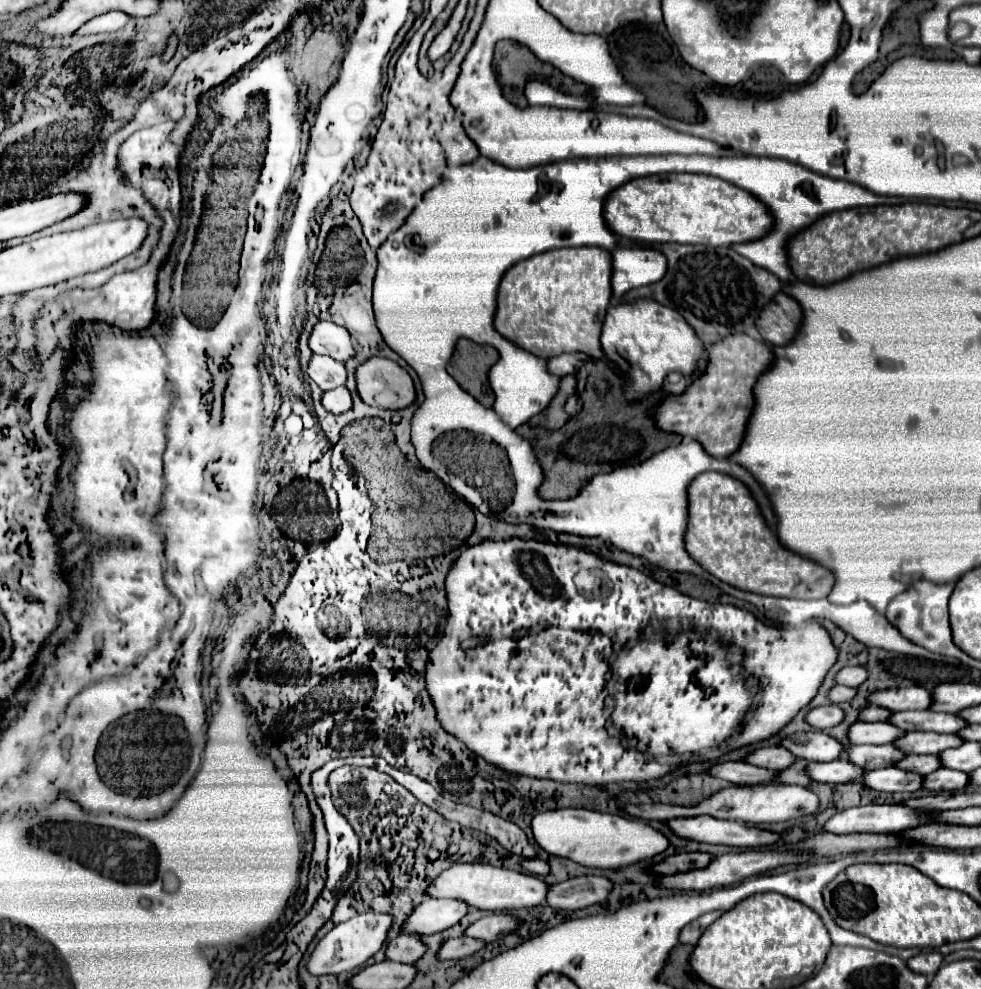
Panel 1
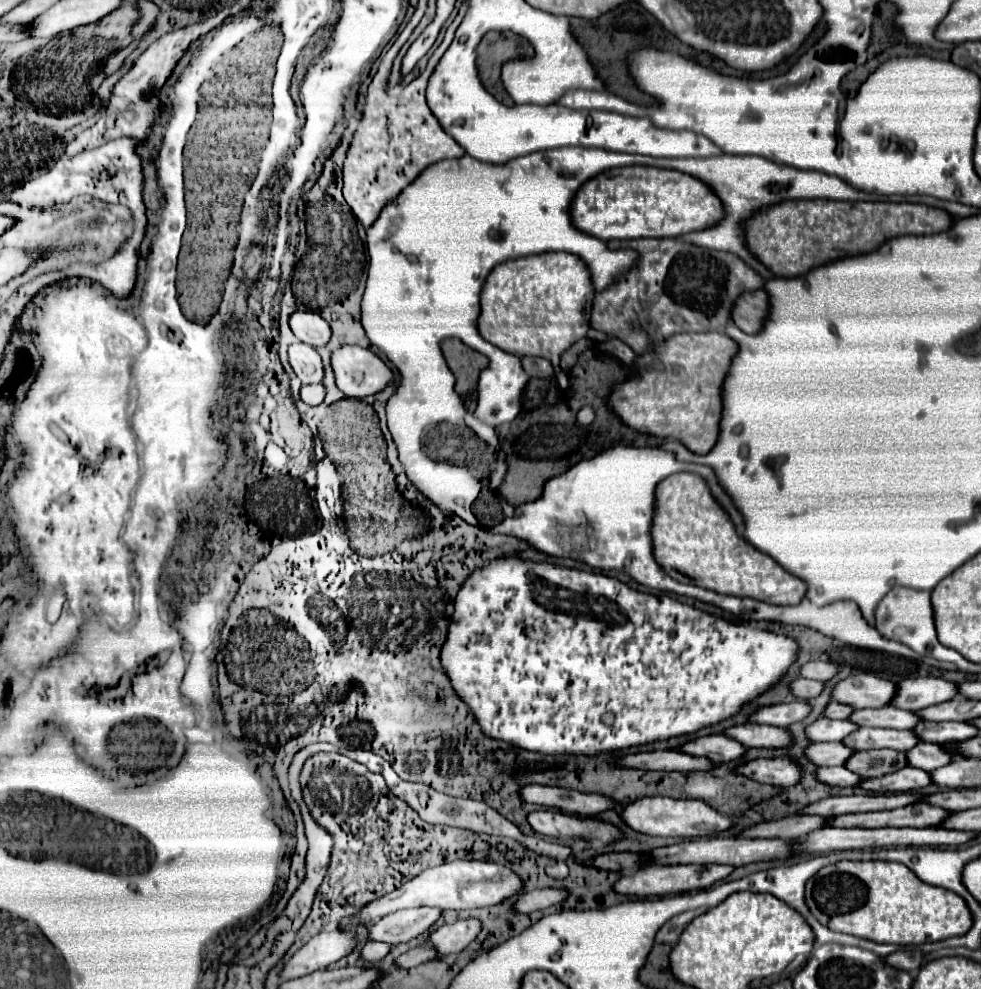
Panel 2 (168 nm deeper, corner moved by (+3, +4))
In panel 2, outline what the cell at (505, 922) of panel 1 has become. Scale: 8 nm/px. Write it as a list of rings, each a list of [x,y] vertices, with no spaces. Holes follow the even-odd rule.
[[[468,918],[468,920],[458,920],[450,926],[442,926],[438,928],[432,936],[430,942],[438,948],[440,958],[452,952],[460,952],[464,950],[482,930],[482,922],[478,918]]]

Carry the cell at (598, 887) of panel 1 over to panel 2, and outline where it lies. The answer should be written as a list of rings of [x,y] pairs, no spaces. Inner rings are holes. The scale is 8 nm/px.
[[[542,888],[542,890],[534,890],[534,892],[526,892],[518,896],[514,908],[520,914],[530,914],[530,912],[554,906],[554,904],[562,904],[568,896],[570,892],[566,888]]]

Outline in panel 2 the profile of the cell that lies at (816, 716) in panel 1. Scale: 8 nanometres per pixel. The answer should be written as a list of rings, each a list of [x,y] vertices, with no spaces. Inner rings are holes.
[[[790,702],[790,704],[776,704],[776,706],[768,706],[758,710],[750,722],[758,722],[758,724],[770,724],[770,726],[790,726],[794,722],[800,722],[804,718],[808,718],[808,714],[812,712],[812,706],[808,702]]]

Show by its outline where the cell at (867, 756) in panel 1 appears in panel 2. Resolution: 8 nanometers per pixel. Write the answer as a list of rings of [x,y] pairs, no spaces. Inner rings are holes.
[[[826,742],[826,744],[812,744],[808,748],[808,758],[818,766],[844,766],[846,758],[850,758],[856,750],[842,744],[842,742]]]

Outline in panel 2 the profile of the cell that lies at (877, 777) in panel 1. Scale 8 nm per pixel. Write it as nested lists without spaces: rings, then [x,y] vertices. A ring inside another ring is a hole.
[[[844,766],[838,768],[820,768],[818,770],[818,780],[826,782],[830,786],[840,786],[840,788],[854,788],[860,782],[864,782],[864,776],[856,776],[856,772],[850,772]]]

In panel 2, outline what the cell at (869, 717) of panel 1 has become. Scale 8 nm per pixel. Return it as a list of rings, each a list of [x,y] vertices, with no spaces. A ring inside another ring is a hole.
[[[832,700],[832,702],[828,704],[824,716],[826,716],[826,718],[836,718],[836,720],[846,720],[852,712],[854,712],[854,708],[850,708],[848,704],[838,704],[838,702]]]

